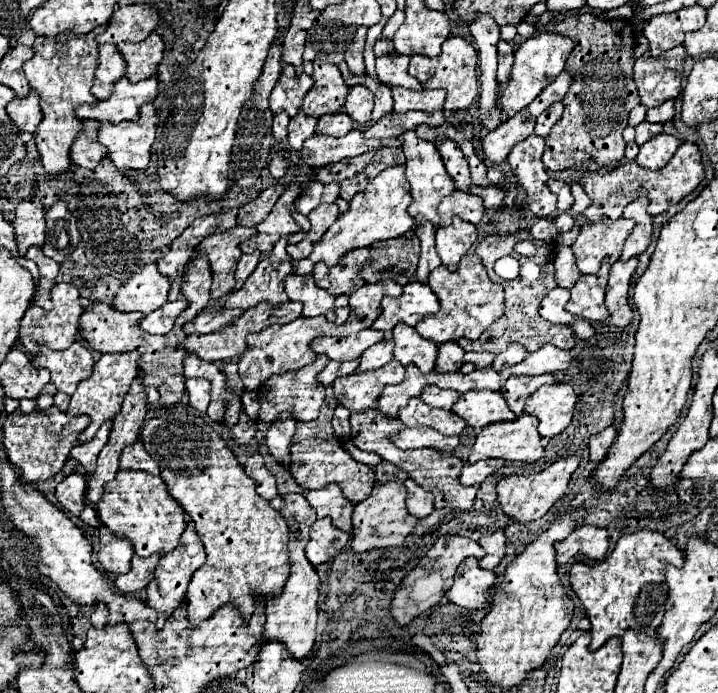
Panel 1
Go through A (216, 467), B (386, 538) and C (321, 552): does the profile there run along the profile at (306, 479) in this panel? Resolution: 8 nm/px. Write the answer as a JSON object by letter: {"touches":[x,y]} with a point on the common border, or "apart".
{"A":"apart","B":{"touches":[368,495]},"C":"apart"}

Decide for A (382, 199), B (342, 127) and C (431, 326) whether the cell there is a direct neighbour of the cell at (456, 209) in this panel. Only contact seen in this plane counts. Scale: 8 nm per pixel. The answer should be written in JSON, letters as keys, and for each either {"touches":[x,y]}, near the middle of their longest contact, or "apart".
{"A":"apart","B":"apart","C":"apart"}

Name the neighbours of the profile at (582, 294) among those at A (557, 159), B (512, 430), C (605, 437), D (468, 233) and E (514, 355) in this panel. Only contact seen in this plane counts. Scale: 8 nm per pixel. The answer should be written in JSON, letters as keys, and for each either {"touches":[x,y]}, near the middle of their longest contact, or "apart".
{"A":"apart","B":"apart","C":"apart","D":"apart","E":"apart"}

